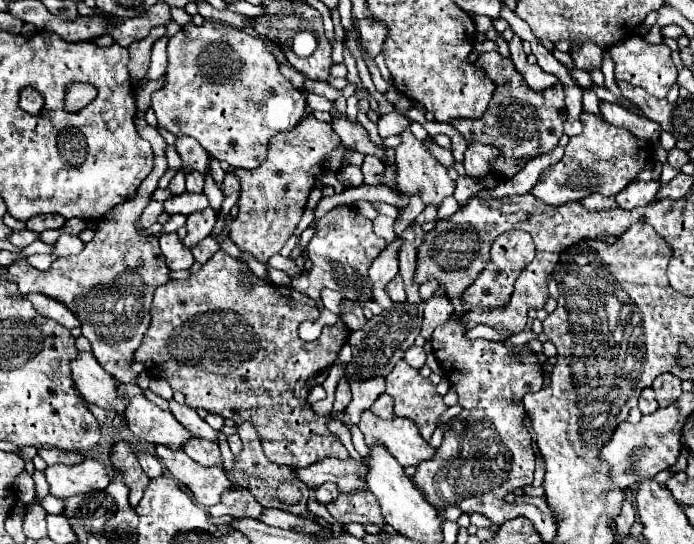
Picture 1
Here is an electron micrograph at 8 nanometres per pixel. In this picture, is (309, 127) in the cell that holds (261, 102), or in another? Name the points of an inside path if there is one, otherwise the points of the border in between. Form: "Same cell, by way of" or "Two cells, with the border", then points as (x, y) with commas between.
Two cells, with the border (232, 169), (253, 170), (262, 165), (263, 161), (268, 157), (269, 145), (274, 136), (283, 131), (290, 131), (306, 115)

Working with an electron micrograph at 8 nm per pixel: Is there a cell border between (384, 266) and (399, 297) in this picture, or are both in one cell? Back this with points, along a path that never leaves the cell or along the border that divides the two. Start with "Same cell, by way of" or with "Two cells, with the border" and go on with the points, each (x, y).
Two cells, with the border (394, 304), (394, 302), (392, 302), (391, 298), (389, 297), (387, 285), (395, 278), (395, 275), (398, 274)

